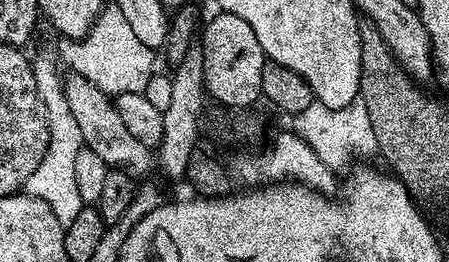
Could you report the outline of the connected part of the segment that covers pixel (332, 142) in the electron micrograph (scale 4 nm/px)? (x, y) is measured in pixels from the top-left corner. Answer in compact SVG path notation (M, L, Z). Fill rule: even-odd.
M313 100L304 110L294 113L292 120L291 128L295 135L302 138L331 171L341 171L340 169L351 163L355 157L374 157L378 153L376 134L370 125L369 112L360 100L343 108L327 107L324 103Z

